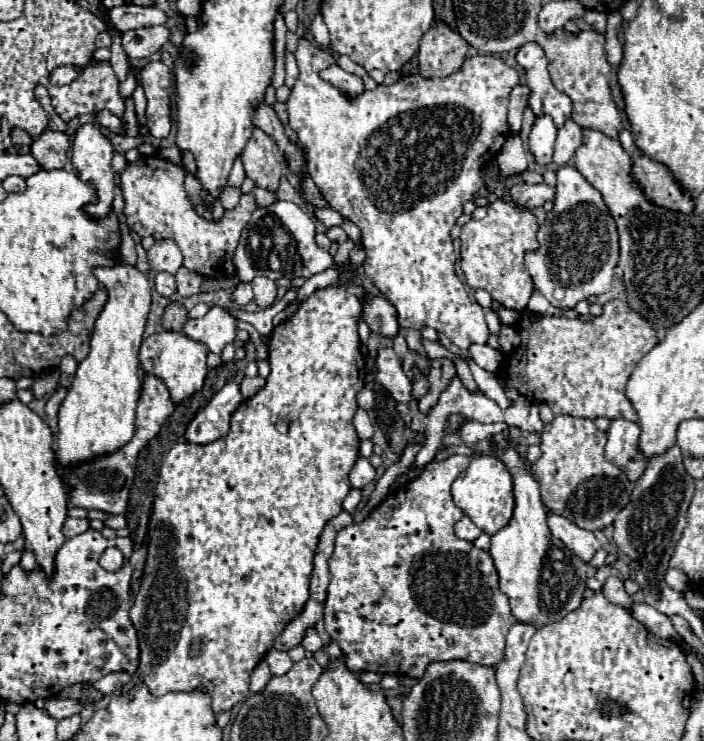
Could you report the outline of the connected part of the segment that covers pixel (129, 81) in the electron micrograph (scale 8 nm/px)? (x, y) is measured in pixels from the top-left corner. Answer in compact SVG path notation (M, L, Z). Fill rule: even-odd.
M130 73L122 83L120 83L120 97L124 97L124 101L132 95L132 91L136 89L136 73Z

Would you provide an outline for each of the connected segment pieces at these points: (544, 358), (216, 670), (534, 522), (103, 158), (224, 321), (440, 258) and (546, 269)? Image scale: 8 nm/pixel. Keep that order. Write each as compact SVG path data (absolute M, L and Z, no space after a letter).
M610 301L604 305L600 317L592 321L568 319L562 315L542 315L530 309L520 311L518 321L520 347L504 357L502 375L498 381L504 387L516 389L522 397L534 403L548 403L554 415L572 415L572 417L606 417L606 419L628 419L638 421L638 415L630 401L624 395L624 387L636 367L636 363L656 345L656 329L638 313L634 313L624 301Z
M340 285L314 291L290 319L286 319L272 331L272 337L268 339L268 353L270 353L268 361L272 371L266 379L266 387L260 389L254 397L246 399L234 411L228 435L206 445L196 445L186 441L176 443L166 455L160 467L160 477L154 495L154 509L148 523L148 557L144 565L144 577L134 597L134 605L130 609L130 621L138 633L138 643L140 643L138 677L150 689L152 695L204 689L214 699L212 711L216 715L222 711L230 711L236 703L242 703L244 699L250 697L248 677L252 669L266 657L266 653L272 647L272 641L284 631L284 627L302 611L304 603L308 601L312 559L316 553L318 537L324 525L342 511L342 501L352 489L348 481L348 473L358 459L360 439L352 425L352 417L358 409L356 395L366 383L366 361L360 353L360 337L358 337L360 313L362 313L362 305L358 297L348 293Z
M516 449L496 451L506 463L514 479L514 515L510 523L492 535L490 557L500 577L500 591L510 599L510 609L516 621L544 627L560 621L564 615L580 607L586 589L586 563L580 561L560 539L552 539L546 525L546 509L540 497L540 485Z
M82 125L72 143L72 167L84 183L90 183L96 189L96 203L84 205L84 211L94 219L104 219L112 215L112 199L114 199L114 171L110 167L110 159L114 157L114 149L110 141L100 133L98 125Z
M214 305L202 319L188 319L182 331L208 345L212 353L222 353L224 345L236 339L236 323L238 319L228 309Z
M300 37L298 39L298 47L294 51L294 57L298 61L298 81L296 85L290 89L290 97L286 101L286 109L288 109L288 119L290 119L290 127L296 131L298 135L298 143L306 149L308 153L308 173L314 179L314 183L320 187L324 199L330 203L332 209L336 209L338 213L342 213L344 217L348 217L352 223L356 223L362 229L362 245L366 251L366 261L364 261L364 273L372 279L372 283L378 287L378 291L396 307L398 311L398 323L400 327L412 327L412 329L424 329L424 327L432 327L440 333L444 333L456 347L460 347L462 351L468 351L468 347L472 343L480 343L484 345L488 341L488 327L484 321L484 313L482 307L478 307L476 301L470 299L464 283L456 277L454 265L456 265L456 257L454 257L454 247L452 247L452 237L450 237L450 229L454 227L456 219L462 215L462 207L466 201L470 201L482 187L482 163L484 159L496 157L500 147L506 141L506 133L510 131L508 121L506 121L506 109L508 109L508 97L512 87L518 85L518 73L508 67L502 59L493 55L474 55L468 57L462 65L462 69L446 79L424 79L420 75L406 75L402 79L398 79L394 85L378 85L374 91L368 91L368 95L360 95L358 99L348 99L346 95L342 95L334 85L326 83L320 79L320 71L326 69L328 64L335 64L336 59L330 51L316 47L314 43L310 43L308 39Z
M572 165L558 169L554 209L546 213L546 221L538 229L538 245L536 251L524 253L524 265L534 287L552 303L552 307L568 311L582 299L610 291L614 267L620 257L616 221L600 191Z

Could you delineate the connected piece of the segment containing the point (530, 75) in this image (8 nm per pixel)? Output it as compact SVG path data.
M524 43L516 53L516 61L524 69L526 85L530 87L528 107L536 117L550 115L556 129L560 129L564 121L570 119L572 101L566 93L558 91L552 85L542 47L538 43Z

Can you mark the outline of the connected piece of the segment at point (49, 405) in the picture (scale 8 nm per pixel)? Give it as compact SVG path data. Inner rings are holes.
M60 385L60 387L50 395L50 399L46 401L46 423L48 423L48 427L52 429L52 435L54 435L54 437L56 437L56 433L58 433L58 407L62 405L62 399L66 397L66 393L68 393L68 389Z

